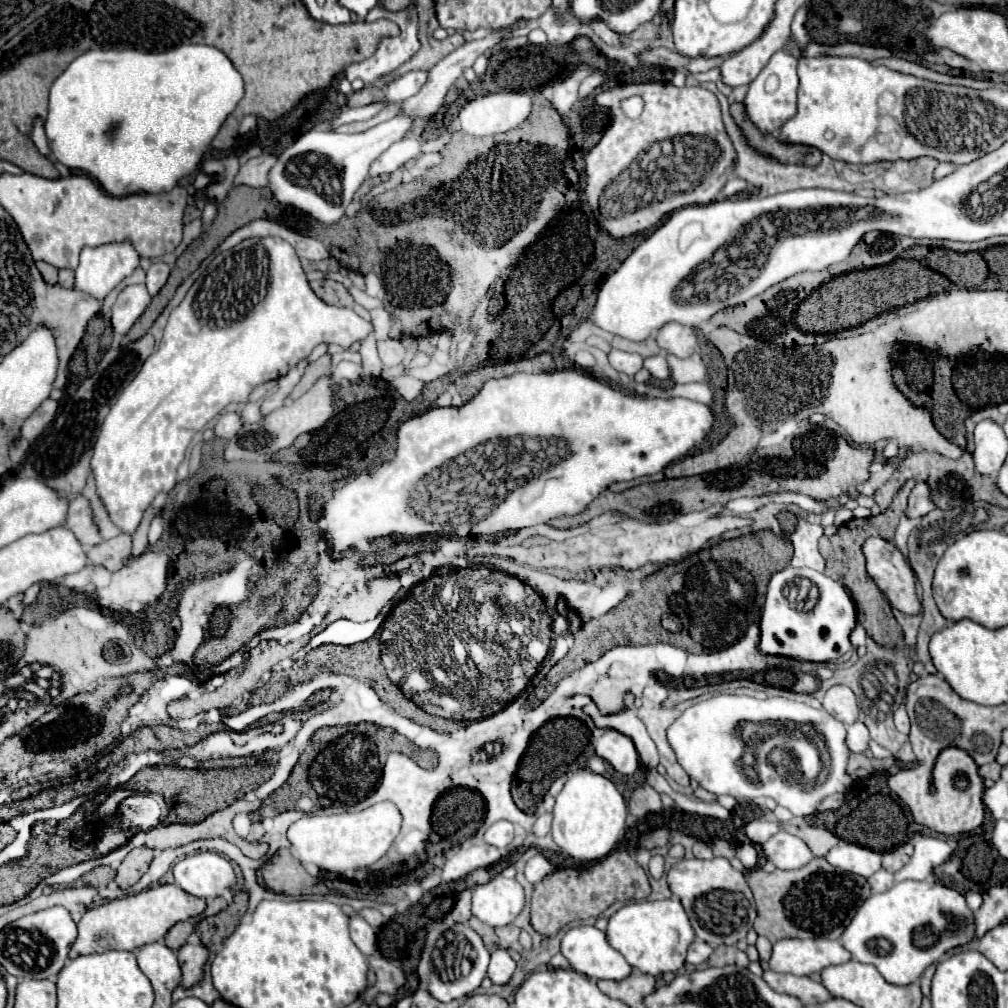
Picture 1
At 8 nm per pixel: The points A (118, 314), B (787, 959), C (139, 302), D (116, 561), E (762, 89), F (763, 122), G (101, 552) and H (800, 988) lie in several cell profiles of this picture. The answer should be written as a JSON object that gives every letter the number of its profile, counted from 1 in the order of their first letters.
{"A":1,"B":2,"C":1,"D":3,"E":4,"F":4,"G":3,"H":5}

